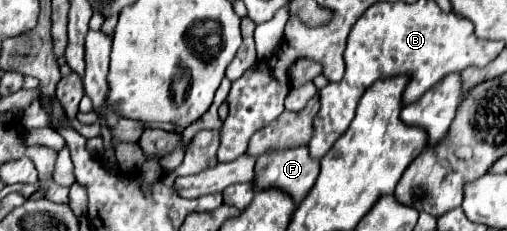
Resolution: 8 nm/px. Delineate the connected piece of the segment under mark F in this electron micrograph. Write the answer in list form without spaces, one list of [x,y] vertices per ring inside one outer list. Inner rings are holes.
[[[290,147],[266,151],[256,161],[256,189],[280,187],[294,197],[296,205],[314,187],[320,173],[320,161],[310,157],[308,147]]]

